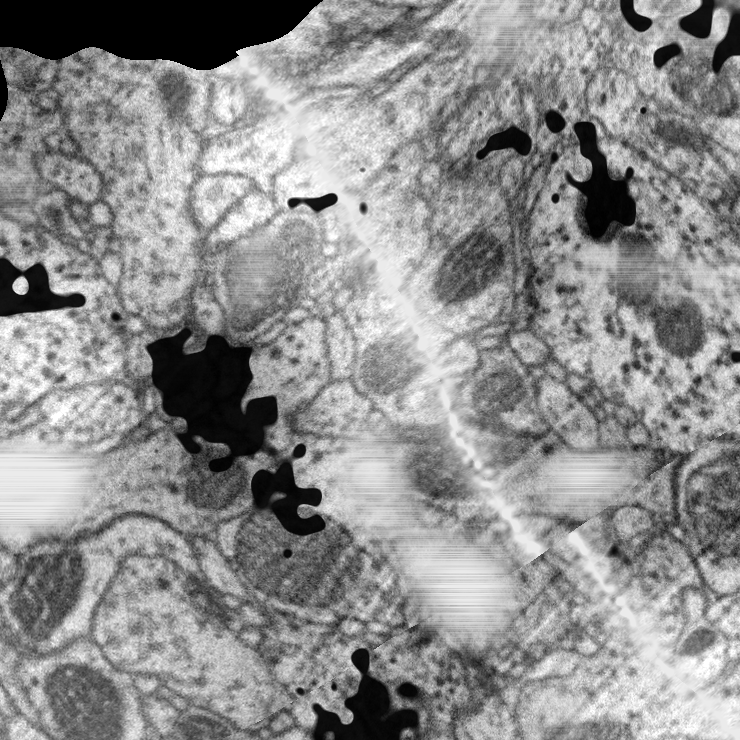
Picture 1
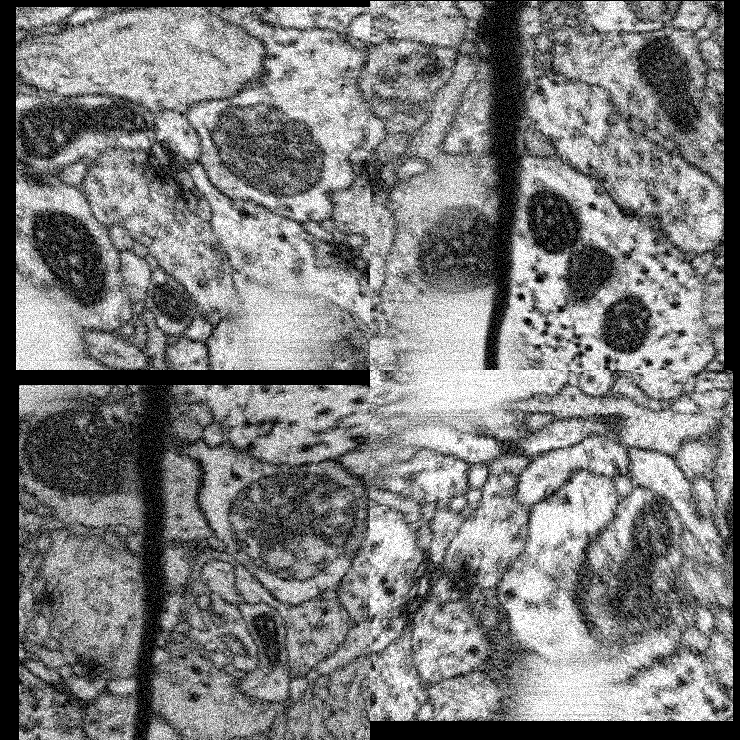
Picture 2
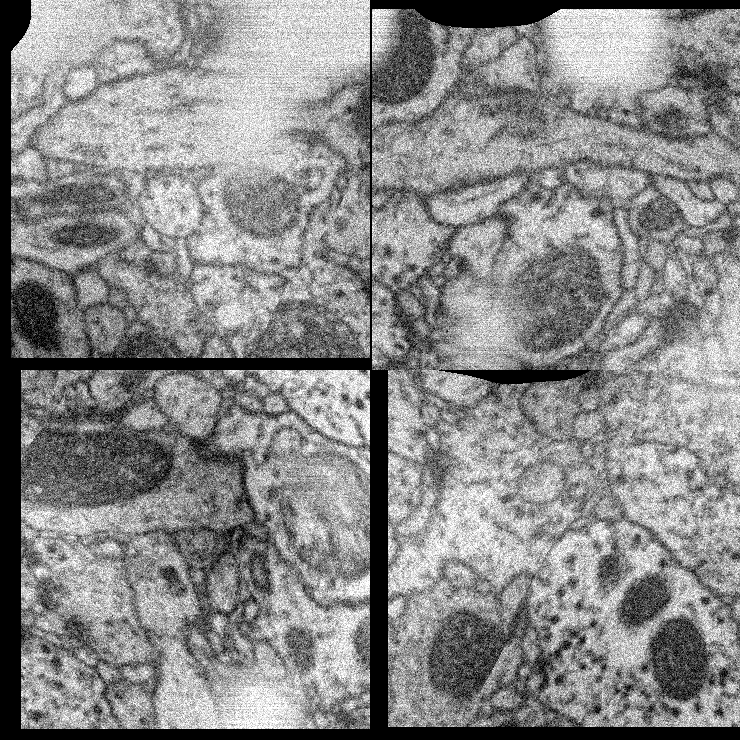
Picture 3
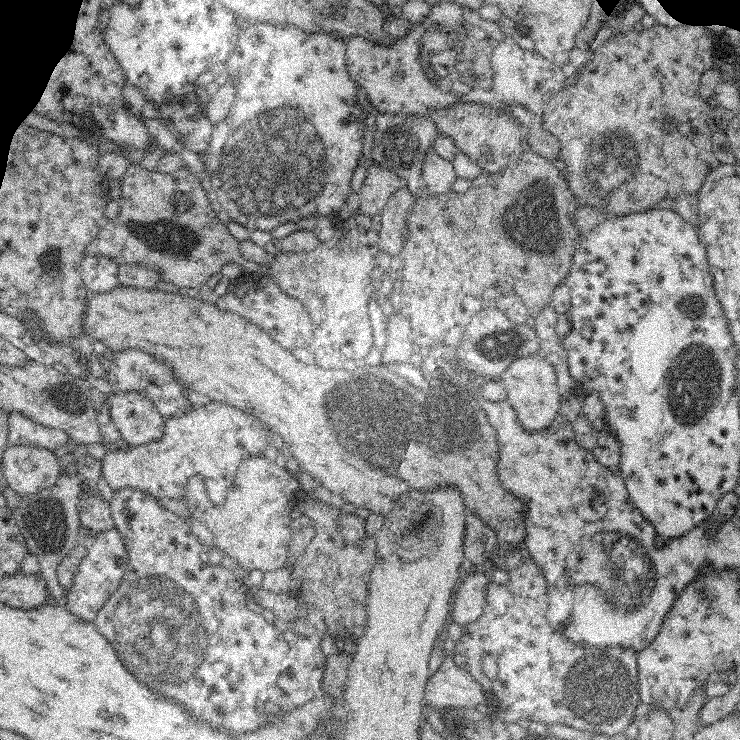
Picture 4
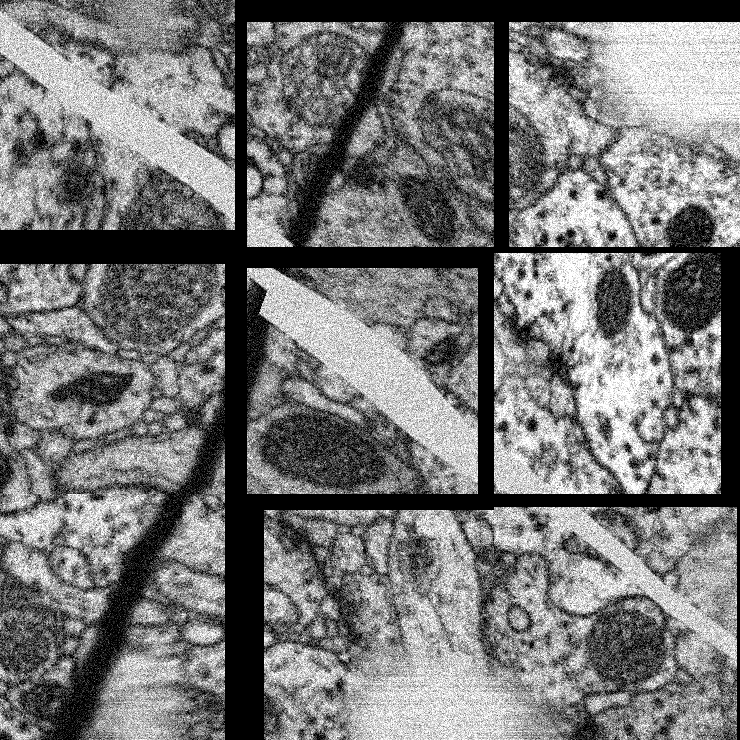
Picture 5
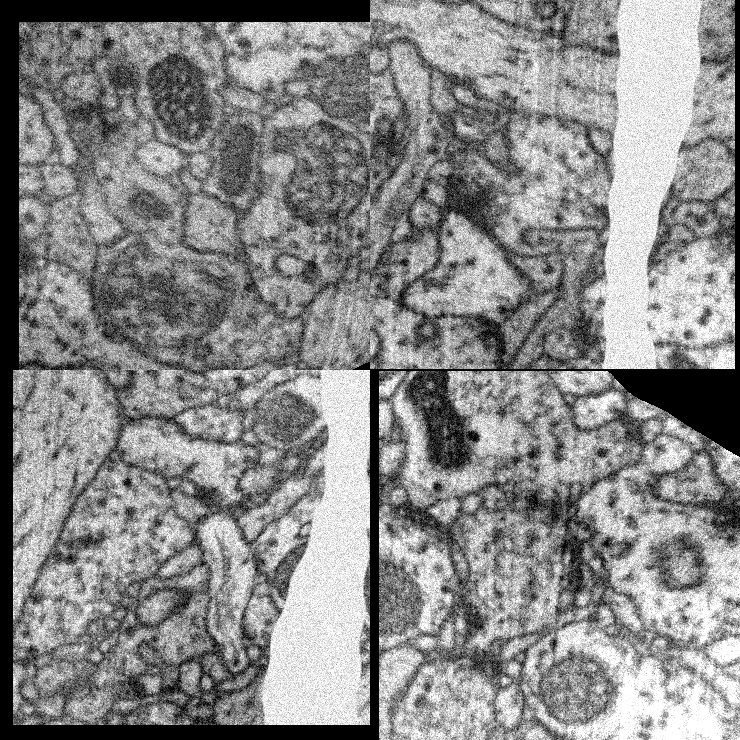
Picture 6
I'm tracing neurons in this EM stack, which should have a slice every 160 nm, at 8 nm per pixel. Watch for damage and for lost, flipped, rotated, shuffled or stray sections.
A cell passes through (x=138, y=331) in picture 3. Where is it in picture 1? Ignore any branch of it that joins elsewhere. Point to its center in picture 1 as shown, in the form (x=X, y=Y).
(x=204, y=735)

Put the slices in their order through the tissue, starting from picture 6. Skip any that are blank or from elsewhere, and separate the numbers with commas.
6, 5, 4, 3, 2, 1

